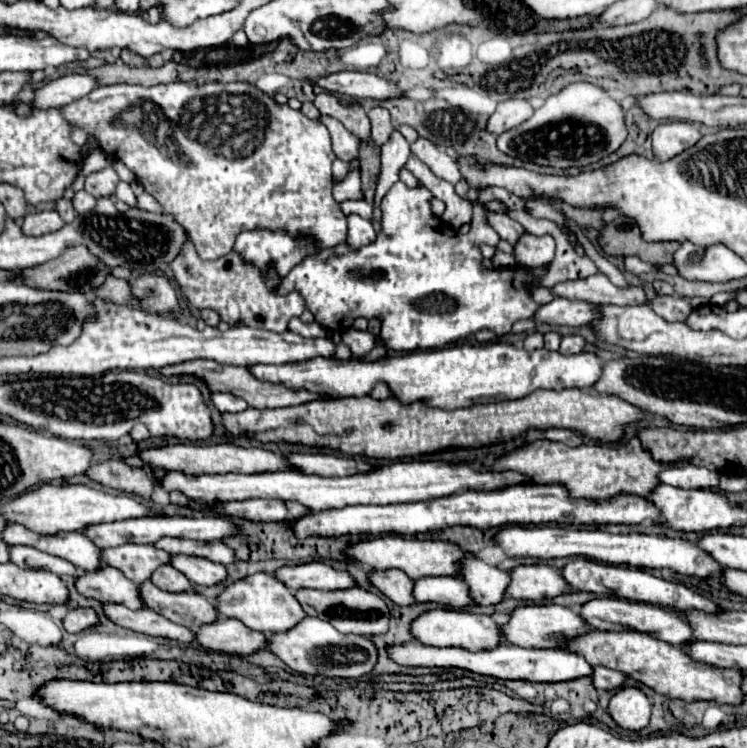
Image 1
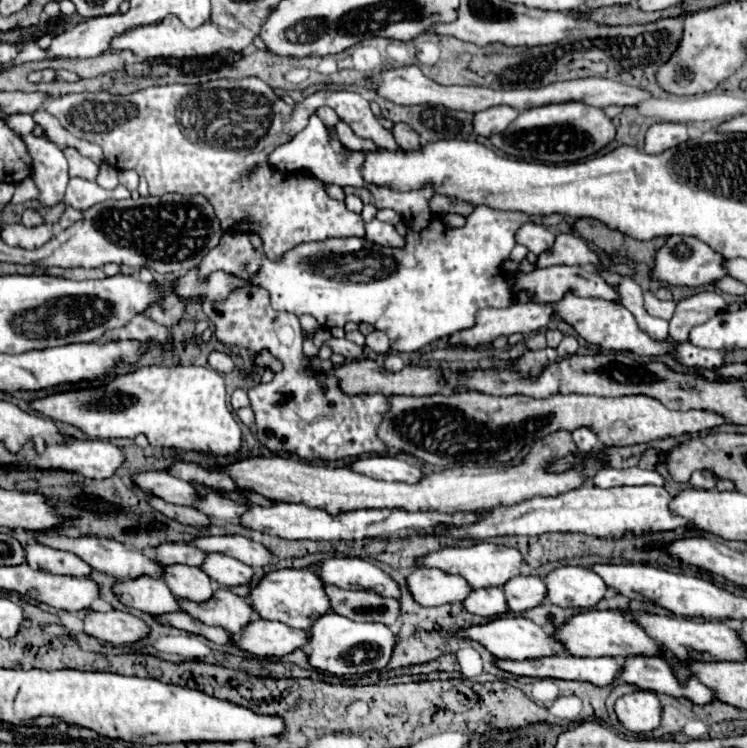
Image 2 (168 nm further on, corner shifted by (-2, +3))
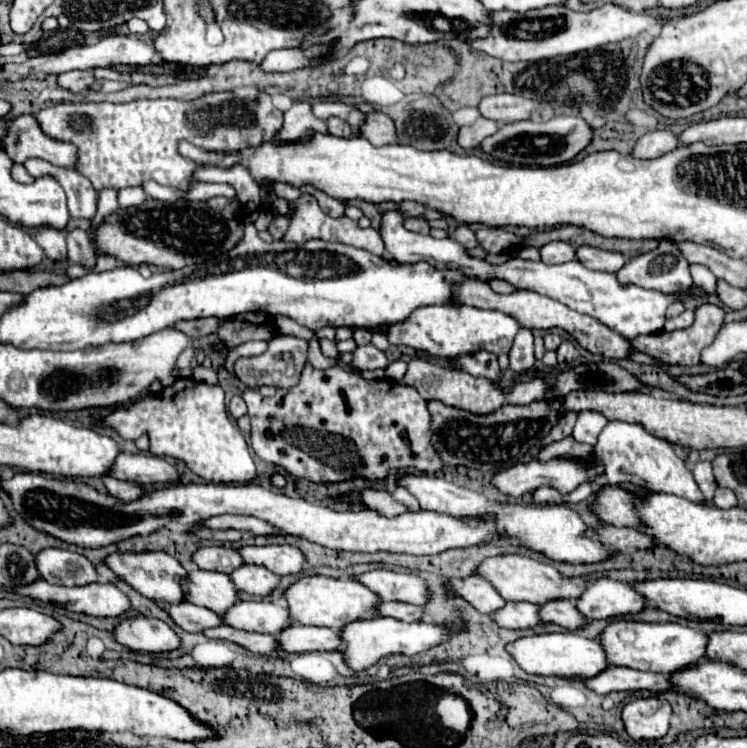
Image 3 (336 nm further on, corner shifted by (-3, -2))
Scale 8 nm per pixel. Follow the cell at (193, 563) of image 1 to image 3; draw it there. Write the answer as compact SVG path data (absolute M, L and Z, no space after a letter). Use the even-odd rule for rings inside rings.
M243 564L243 566L235 568L229 576L237 590L243 590L243 592L255 594L255 596L267 596L279 582L279 576L275 576L267 568L251 566L251 564Z

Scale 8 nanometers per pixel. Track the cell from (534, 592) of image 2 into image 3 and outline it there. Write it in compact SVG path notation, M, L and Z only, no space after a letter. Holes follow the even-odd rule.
M565 598L549 600L539 606L537 614L543 622L553 622L553 624L559 624L569 630L575 630L575 628L581 628L583 624L587 624L587 620L577 612L575 600L565 600Z

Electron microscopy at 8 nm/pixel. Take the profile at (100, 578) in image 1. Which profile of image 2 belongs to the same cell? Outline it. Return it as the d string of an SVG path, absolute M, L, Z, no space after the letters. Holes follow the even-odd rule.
M144 575L132 581L118 581L114 585L114 593L120 597L124 605L140 609L150 615L180 611L178 597L172 595L172 591L168 591L164 579L152 579Z

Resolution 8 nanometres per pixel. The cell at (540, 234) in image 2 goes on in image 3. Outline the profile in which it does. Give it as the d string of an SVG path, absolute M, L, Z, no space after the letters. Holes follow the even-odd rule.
M549 242L539 248L541 260L545 264L563 264L569 260L575 260L575 248L565 242Z

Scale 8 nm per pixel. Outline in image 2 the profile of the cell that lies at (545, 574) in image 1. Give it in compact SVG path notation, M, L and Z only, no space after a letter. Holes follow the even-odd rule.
M558 567L544 577L548 601L558 607L590 609L606 597L606 583L586 567Z

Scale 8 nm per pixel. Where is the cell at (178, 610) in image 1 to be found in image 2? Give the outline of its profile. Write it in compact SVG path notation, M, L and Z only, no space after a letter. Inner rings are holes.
M220 587L214 591L214 595L208 601L202 603L192 603L188 599L178 599L180 609L196 617L198 621L206 625L216 625L224 627L230 633L240 633L252 619L254 619L254 609L248 603L248 599L234 595L230 589Z

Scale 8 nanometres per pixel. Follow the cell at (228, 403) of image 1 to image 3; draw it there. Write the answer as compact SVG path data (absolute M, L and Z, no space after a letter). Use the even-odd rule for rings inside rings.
M233 396L231 402L229 402L229 414L231 414L233 418L239 418L239 416L243 416L245 412L247 412L247 406L245 406L243 398L241 398L241 396Z

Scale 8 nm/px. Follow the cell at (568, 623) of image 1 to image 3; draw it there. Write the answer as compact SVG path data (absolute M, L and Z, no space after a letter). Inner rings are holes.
M635 620L609 622L599 634L599 644L605 650L605 658L613 666L627 666L643 672L671 674L675 670L697 664L705 658L705 634L681 624L649 624Z

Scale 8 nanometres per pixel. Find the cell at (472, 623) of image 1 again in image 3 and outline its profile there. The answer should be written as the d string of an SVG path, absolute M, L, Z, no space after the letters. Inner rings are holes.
M551 632L551 634L531 634L531 636L521 636L515 642L509 642L505 646L507 654L511 654L519 668L523 668L527 674L541 674L541 676L581 676L589 678L595 676L597 672L605 670L609 662L605 660L603 648L597 644L597 640L587 640L579 634L573 632Z

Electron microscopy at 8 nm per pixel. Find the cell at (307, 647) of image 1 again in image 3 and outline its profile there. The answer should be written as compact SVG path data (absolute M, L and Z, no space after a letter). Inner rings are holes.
M371 618L371 620L355 620L349 622L341 628L341 654L345 658L345 664L355 670L361 672L373 664L377 664L379 660L391 656L391 654L407 654L407 656L415 656L425 652L431 646L437 646L441 640L445 640L449 636L445 626L439 624L425 624L425 622L401 622L401 620L393 620L393 618Z

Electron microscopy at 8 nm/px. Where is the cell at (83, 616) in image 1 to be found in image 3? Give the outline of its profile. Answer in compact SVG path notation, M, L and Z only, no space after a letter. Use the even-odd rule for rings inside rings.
M125 618L113 628L113 638L135 652L169 652L179 646L177 634L157 618Z

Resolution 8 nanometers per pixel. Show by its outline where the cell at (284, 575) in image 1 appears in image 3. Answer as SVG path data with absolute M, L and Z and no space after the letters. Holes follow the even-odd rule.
M379 568L351 576L351 580L367 586L381 600L397 600L407 604L425 604L427 600L427 586L415 574L399 574L393 570Z

